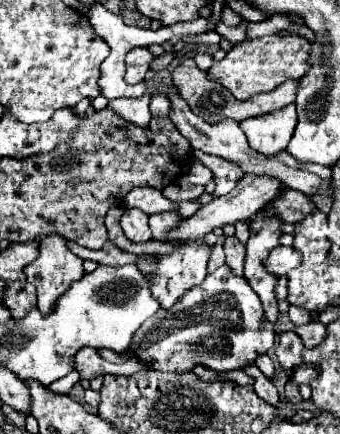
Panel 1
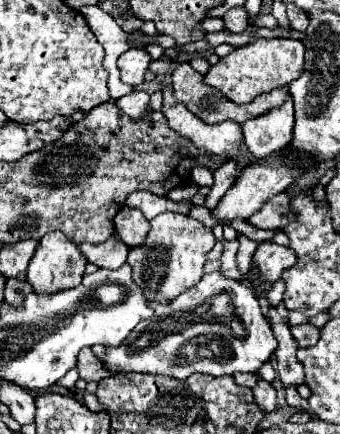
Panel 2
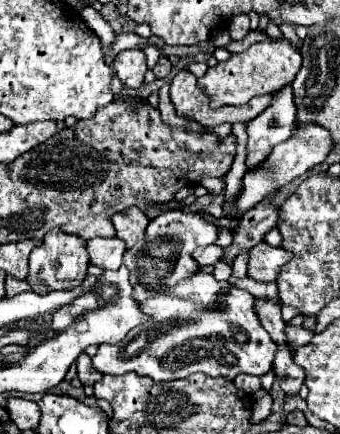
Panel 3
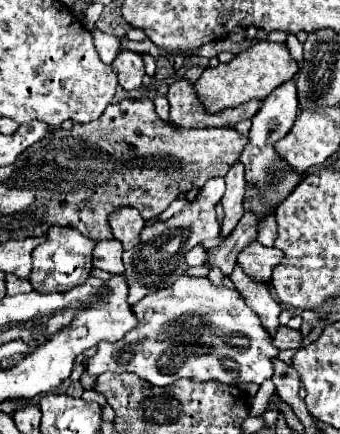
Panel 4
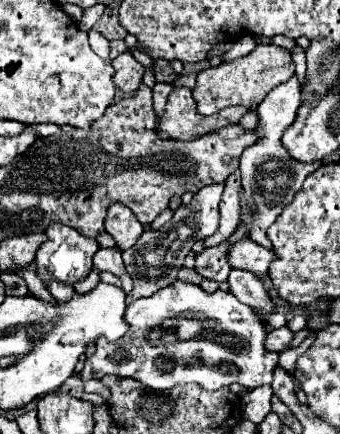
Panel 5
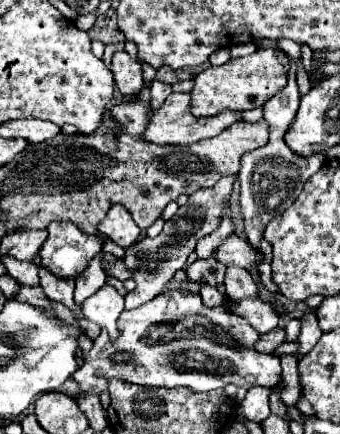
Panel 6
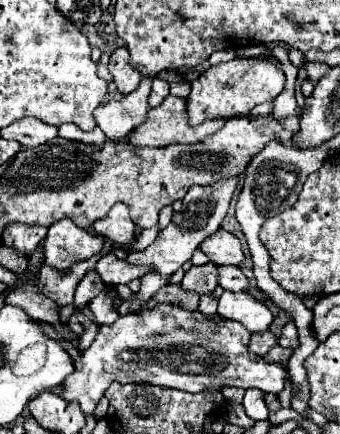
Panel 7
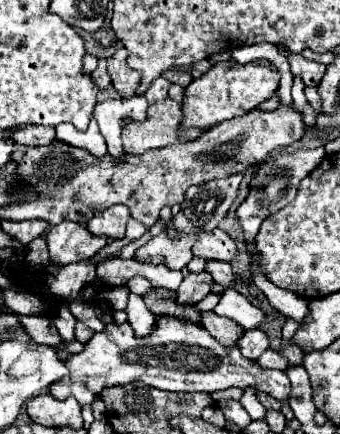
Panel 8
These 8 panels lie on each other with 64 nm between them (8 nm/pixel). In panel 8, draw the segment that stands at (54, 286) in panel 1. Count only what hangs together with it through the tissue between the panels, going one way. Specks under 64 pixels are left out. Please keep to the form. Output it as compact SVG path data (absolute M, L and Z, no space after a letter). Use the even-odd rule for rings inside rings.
M64 220L62 224L56 224L46 234L48 252L50 258L60 264L72 264L80 260L92 258L98 250L102 250L108 244L106 236L92 236L82 224Z

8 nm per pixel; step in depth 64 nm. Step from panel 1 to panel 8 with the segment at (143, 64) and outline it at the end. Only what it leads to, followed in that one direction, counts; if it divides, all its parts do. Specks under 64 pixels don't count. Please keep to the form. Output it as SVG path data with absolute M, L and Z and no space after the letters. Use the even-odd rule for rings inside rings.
M120 48L114 56L108 58L108 74L112 78L112 86L122 98L134 96L136 84L140 82L140 72L132 70L126 64L126 56L128 56L126 48Z

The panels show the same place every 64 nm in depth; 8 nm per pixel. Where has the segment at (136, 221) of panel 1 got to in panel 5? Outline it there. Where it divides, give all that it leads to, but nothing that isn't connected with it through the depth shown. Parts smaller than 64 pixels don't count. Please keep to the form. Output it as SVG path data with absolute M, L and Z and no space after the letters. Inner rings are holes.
M112 204L104 220L104 230L116 240L116 246L120 250L126 250L132 248L132 244L140 238L144 226L136 220L136 216L132 216L132 212L128 212L128 208L122 204Z

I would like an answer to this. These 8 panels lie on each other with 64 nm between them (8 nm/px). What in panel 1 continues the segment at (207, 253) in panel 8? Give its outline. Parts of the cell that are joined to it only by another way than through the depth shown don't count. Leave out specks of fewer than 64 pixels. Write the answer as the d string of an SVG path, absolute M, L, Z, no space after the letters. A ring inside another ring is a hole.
M278 246L278 248L272 248L272 252L262 262L272 276L280 278L280 276L288 274L288 270L300 266L300 254L294 248Z

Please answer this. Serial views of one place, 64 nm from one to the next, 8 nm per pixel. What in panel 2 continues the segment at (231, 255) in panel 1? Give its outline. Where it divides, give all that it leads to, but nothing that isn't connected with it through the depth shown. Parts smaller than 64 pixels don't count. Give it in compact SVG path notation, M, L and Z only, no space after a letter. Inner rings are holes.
M238 240L232 242L224 242L224 254L220 258L220 272L224 272L222 276L228 278L244 278L244 274L240 274L238 266L236 266L236 252L238 252Z

